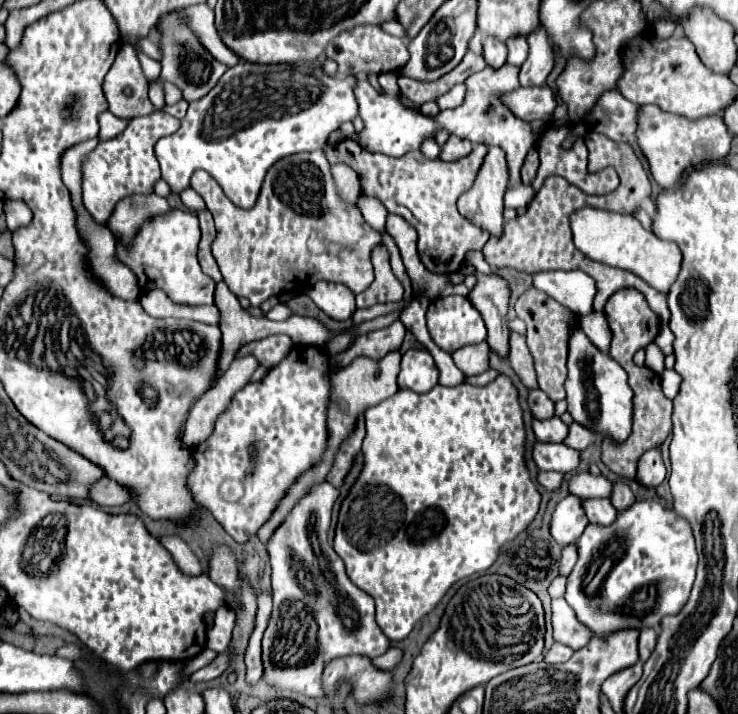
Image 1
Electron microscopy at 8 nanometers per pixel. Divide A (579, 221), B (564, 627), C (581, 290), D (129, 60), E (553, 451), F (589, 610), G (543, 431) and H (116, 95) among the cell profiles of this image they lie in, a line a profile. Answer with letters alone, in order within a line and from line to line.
A
B
C
D H
E
F
G

